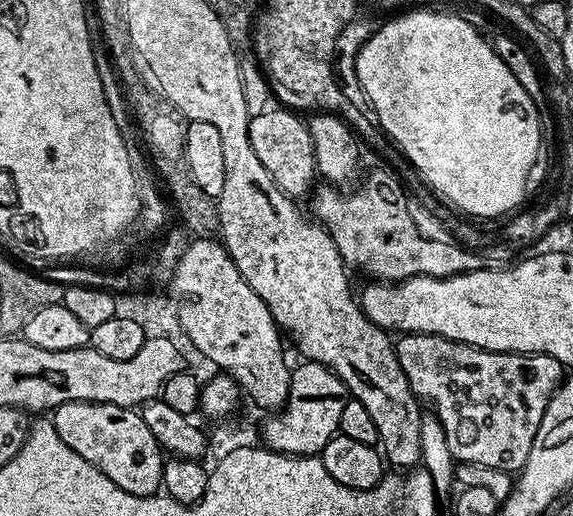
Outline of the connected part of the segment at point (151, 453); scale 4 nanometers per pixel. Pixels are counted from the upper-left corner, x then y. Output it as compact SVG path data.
M72 401L52 410L51 420L59 439L87 463L99 467L111 483L136 497L152 497L161 489L161 476L166 458L161 444L151 435L136 408L128 409L107 403Z

